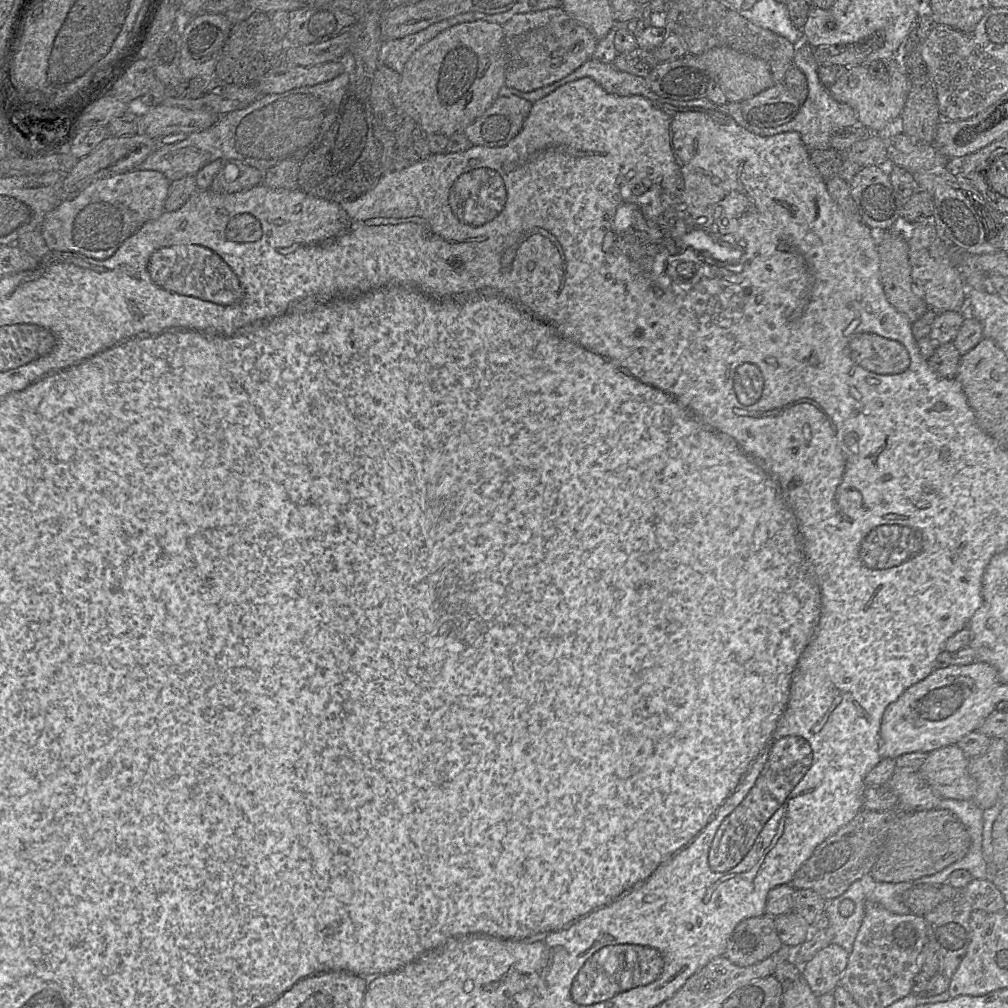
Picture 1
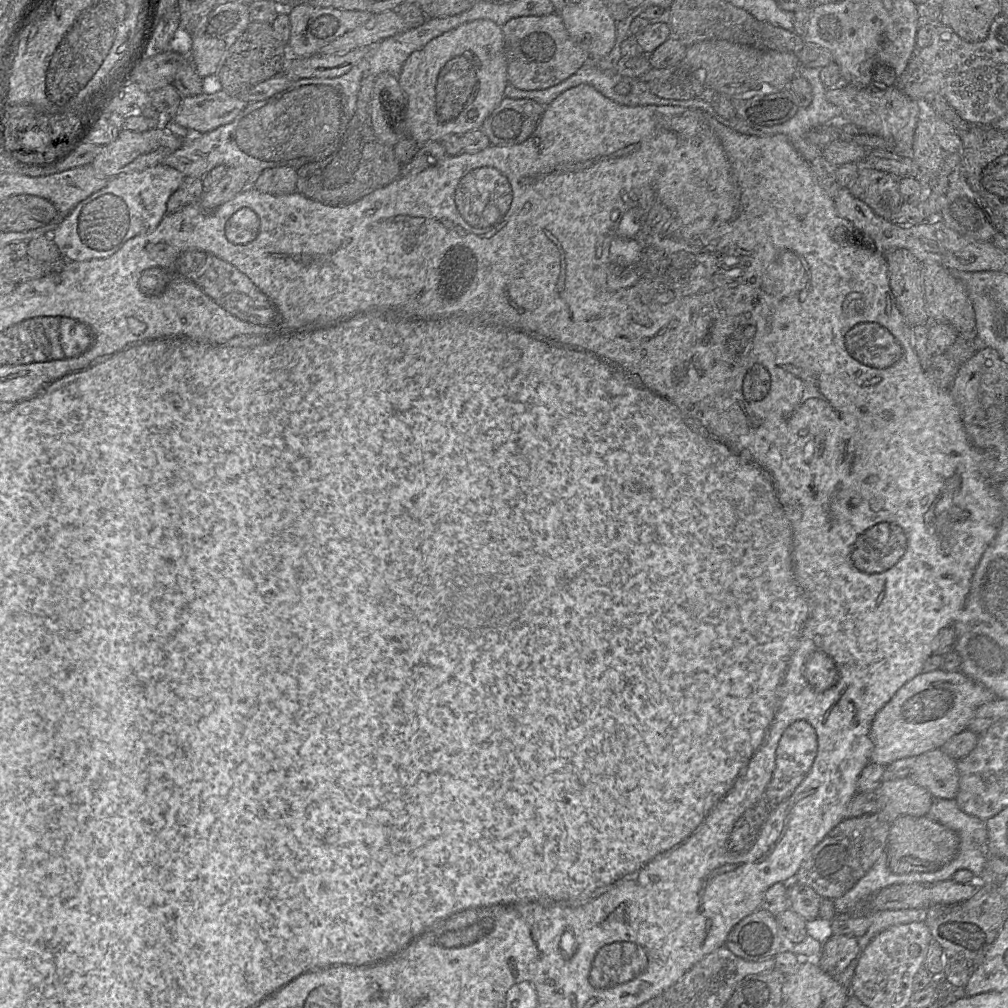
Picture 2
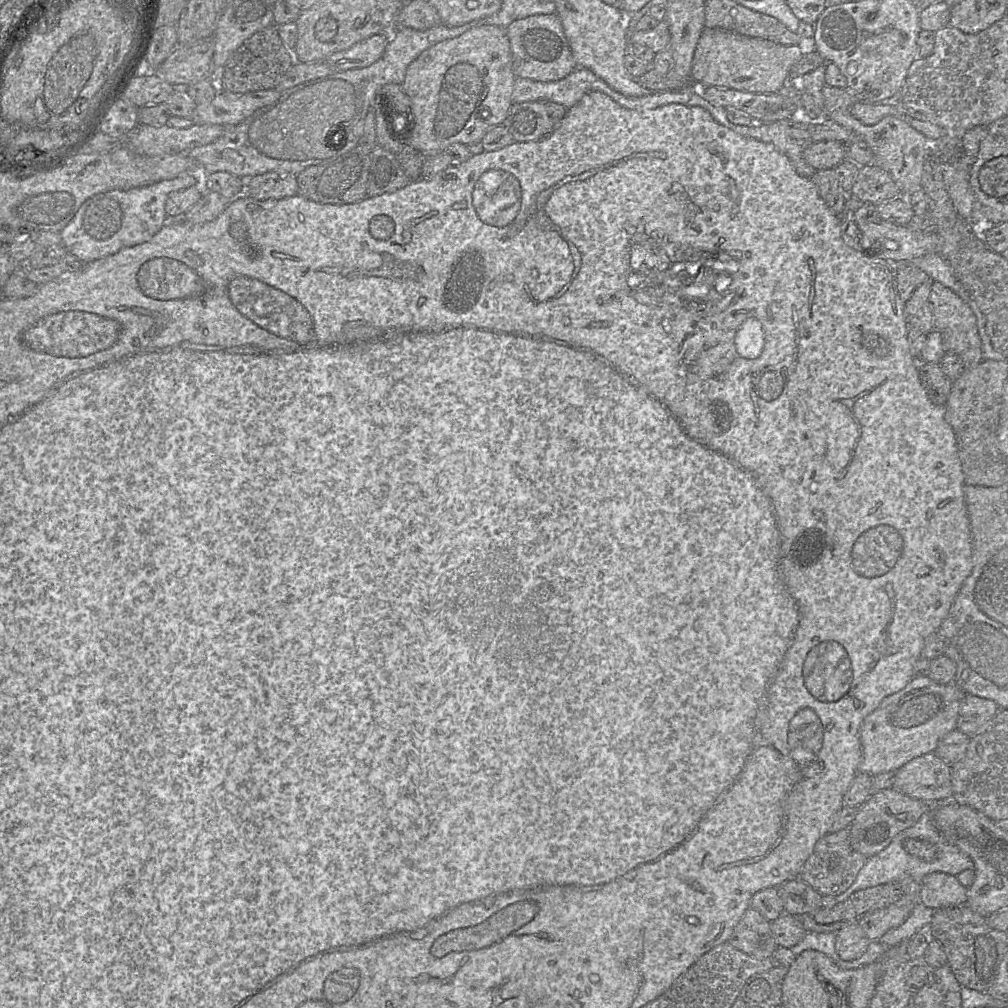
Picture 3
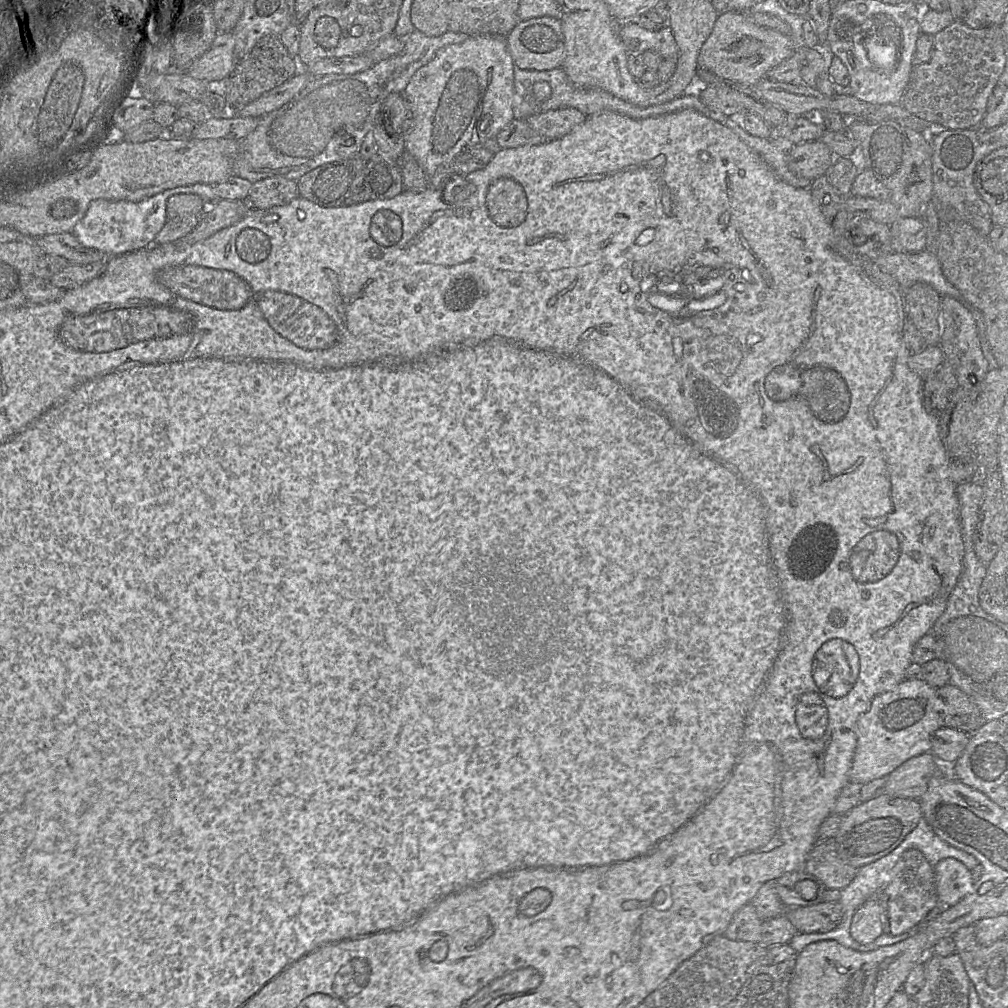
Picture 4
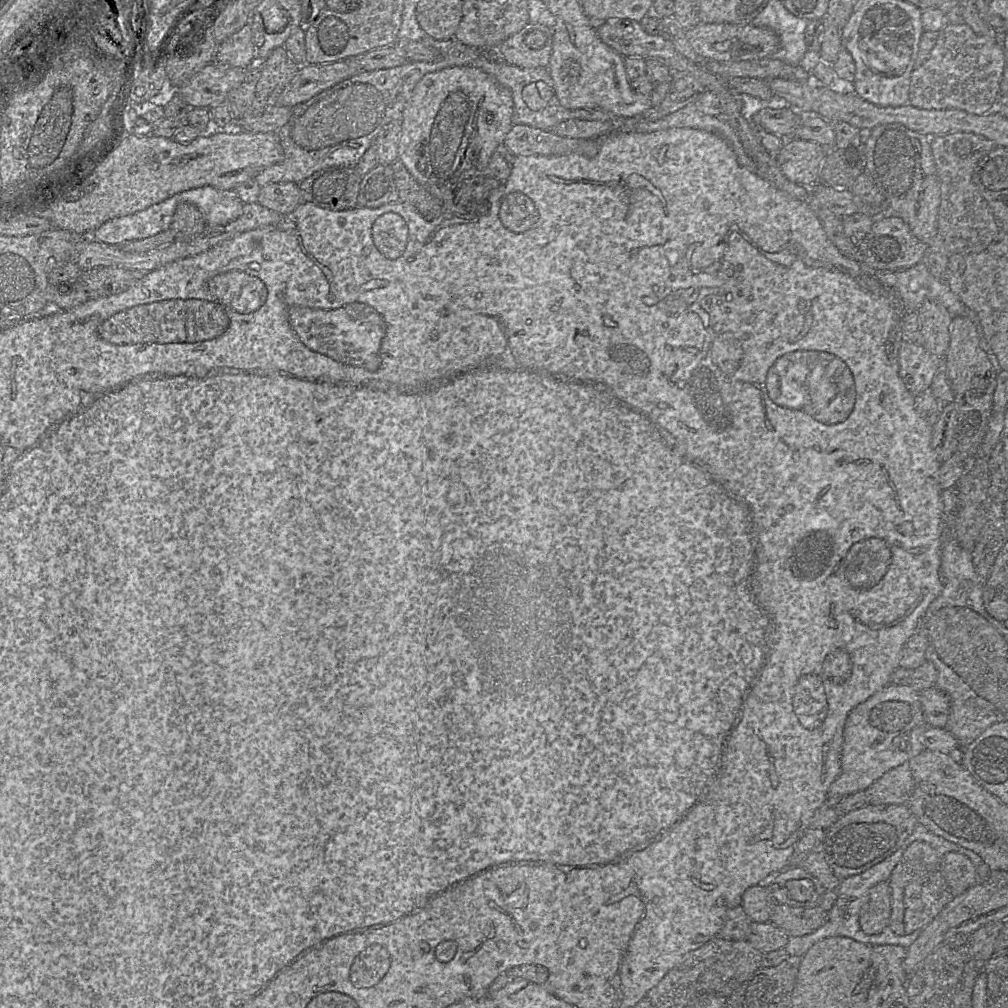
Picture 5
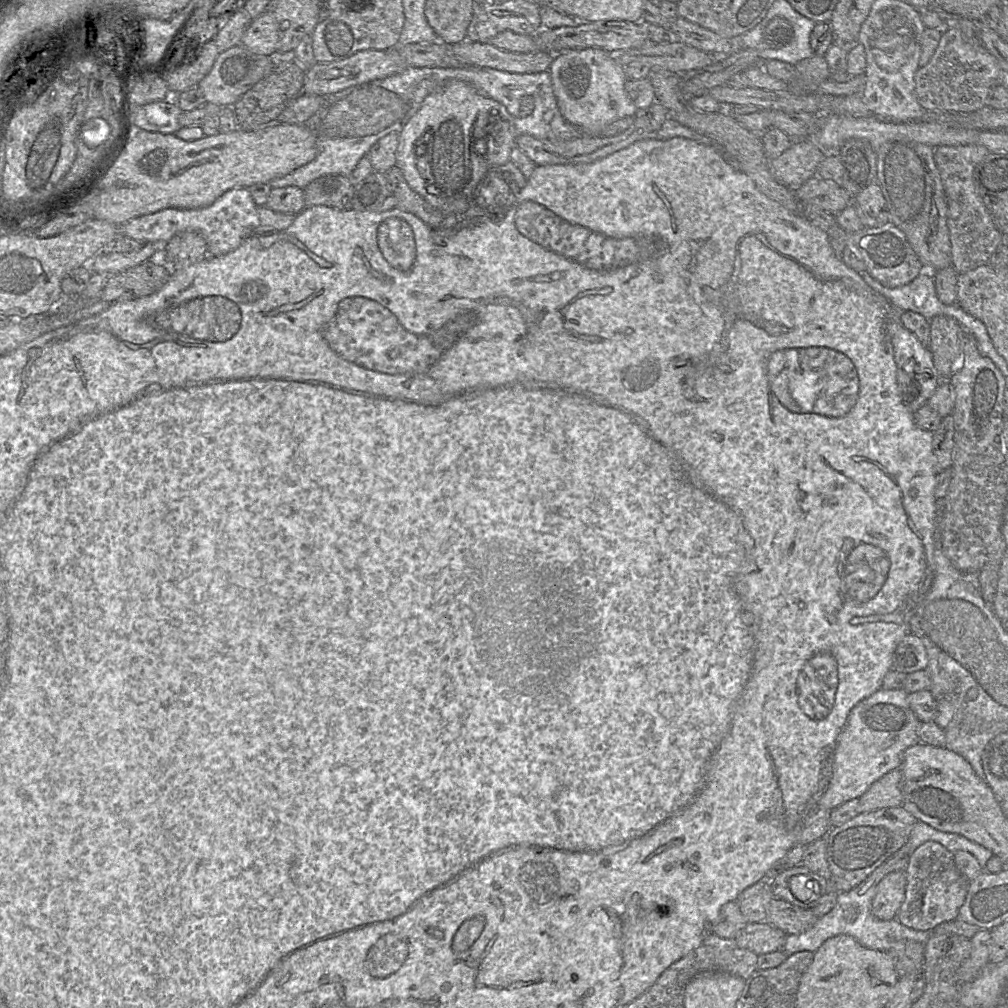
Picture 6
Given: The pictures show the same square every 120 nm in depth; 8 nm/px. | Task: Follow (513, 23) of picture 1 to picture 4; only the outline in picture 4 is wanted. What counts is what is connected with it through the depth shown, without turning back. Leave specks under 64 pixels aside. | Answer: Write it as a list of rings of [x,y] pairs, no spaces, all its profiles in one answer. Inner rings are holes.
[[[542,16],[519,21],[506,36],[508,51],[517,68],[547,71],[562,67],[564,60],[564,35],[559,19]]]

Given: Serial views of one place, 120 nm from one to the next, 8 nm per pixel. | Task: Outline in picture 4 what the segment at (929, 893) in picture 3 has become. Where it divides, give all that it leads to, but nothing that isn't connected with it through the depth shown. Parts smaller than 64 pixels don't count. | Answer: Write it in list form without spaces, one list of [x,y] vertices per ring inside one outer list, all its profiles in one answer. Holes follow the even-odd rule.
[[[945,858],[936,866],[935,884],[939,905],[950,907],[965,898],[971,891],[971,871],[955,858]]]

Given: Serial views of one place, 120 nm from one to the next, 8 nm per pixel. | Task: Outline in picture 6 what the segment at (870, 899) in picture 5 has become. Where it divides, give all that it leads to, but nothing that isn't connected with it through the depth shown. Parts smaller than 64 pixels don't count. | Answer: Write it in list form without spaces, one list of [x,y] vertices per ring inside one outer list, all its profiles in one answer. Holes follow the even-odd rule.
[[[905,870],[891,872],[880,881],[872,901],[876,918],[886,921],[896,917],[905,899],[906,884]]]

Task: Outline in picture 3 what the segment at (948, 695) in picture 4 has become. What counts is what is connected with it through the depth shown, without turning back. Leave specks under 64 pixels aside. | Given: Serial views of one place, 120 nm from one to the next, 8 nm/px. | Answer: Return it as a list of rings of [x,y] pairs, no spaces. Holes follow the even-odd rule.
[[[966,694],[960,705],[956,729],[972,737],[985,729],[999,710],[992,700]]]

